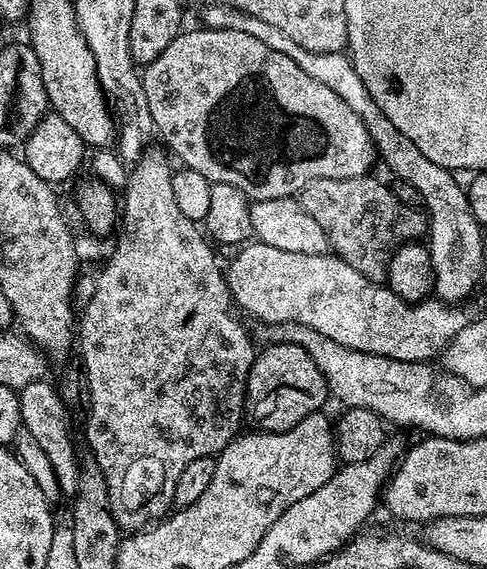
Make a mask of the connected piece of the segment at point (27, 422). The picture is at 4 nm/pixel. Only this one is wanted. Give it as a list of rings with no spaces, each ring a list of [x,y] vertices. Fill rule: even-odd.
[[[45,378],[32,381],[32,385],[24,385],[18,392],[20,401],[20,417],[22,418],[23,428],[36,437],[36,445],[44,449],[44,454],[52,465],[52,469],[58,478],[58,489],[63,496],[70,497],[75,494],[78,483],[80,468],[80,458],[78,451],[74,448],[74,435],[70,432],[71,412],[62,399],[59,388],[46,383]]]

